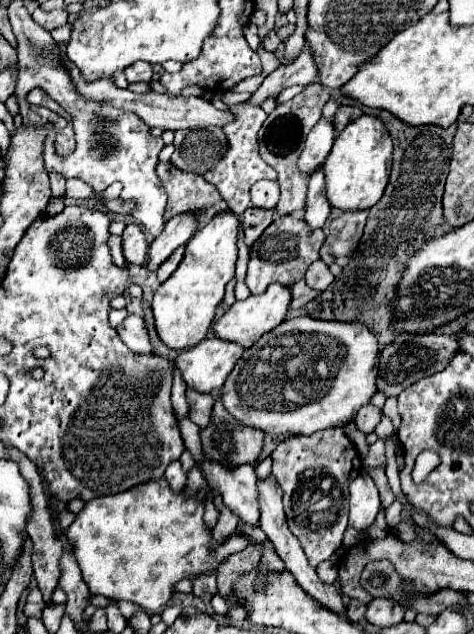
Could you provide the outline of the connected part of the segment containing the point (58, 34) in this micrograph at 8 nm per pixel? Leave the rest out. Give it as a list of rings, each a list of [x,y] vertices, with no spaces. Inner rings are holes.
[[[67,23],[51,31],[51,36],[56,43],[67,44],[71,36],[72,24]]]

